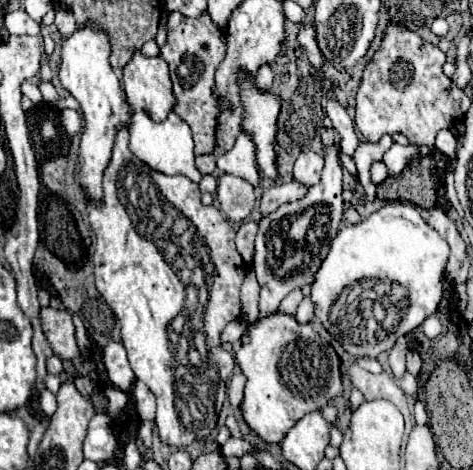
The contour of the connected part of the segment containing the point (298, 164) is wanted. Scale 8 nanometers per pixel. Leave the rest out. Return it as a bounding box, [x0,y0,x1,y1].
[293,152,323,186]

